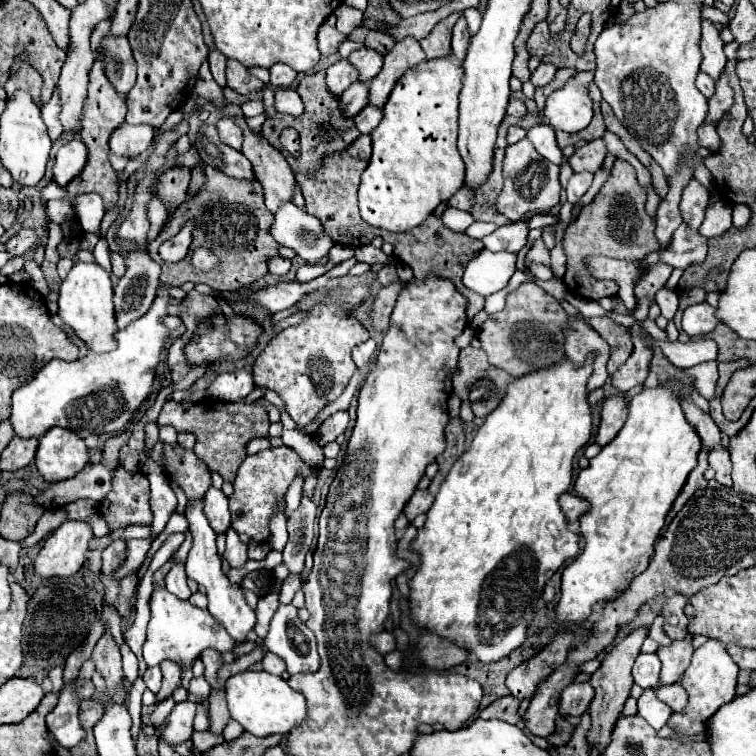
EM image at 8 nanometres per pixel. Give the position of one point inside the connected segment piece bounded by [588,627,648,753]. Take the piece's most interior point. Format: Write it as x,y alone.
612,682

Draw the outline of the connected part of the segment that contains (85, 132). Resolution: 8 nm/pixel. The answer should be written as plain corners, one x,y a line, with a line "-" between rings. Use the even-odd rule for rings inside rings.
96,57
92,71
90,71
90,85
88,85
84,113
80,119
82,129
78,133
80,139
84,141
84,145
88,147
88,161
86,161
86,167
82,169
82,173
66,185
70,197
80,195
80,193
98,193
98,195
102,195
106,209
110,209
116,203
116,197
119,197
118,175
108,161
108,139
110,139
110,133
120,123
124,123
124,117
126,117
126,99
120,93
116,93
116,89
112,89
112,83
108,81
108,77
104,73
104,61
102,61
102,57

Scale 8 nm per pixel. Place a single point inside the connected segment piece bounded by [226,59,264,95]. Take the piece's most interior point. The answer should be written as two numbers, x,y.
239,78

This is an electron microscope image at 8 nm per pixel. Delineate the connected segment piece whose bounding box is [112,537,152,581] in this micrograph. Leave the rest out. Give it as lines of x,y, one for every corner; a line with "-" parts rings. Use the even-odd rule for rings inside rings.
146,537
146,539
128,539
126,541
126,561
112,573
112,577
116,581
120,581
120,579
136,573
144,563
144,557
146,557
146,551
150,549
150,543
152,543
150,537

